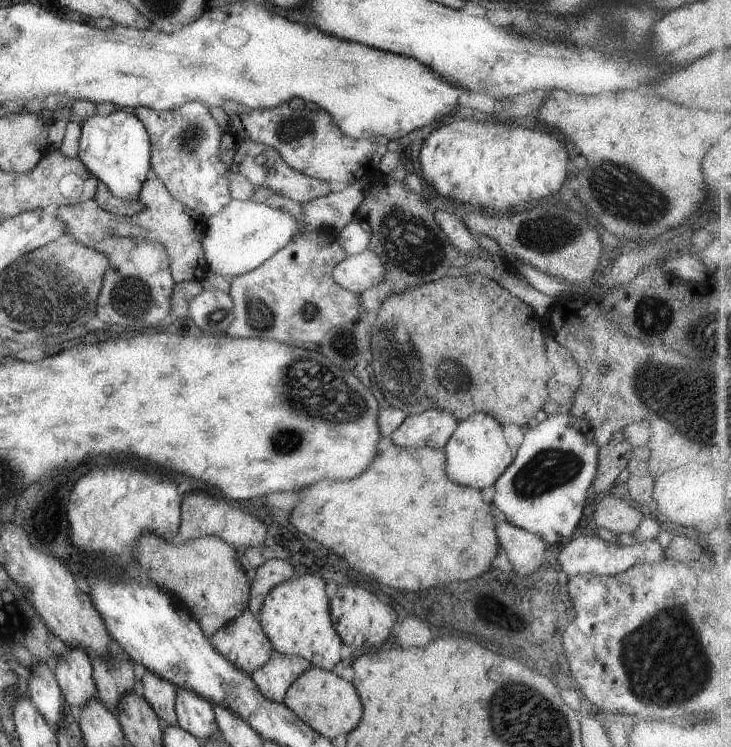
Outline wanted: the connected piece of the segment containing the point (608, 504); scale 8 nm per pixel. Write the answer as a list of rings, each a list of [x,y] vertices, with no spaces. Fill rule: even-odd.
[[[608,493],[597,502],[592,514],[597,527],[614,533],[632,533],[646,516],[643,509]]]

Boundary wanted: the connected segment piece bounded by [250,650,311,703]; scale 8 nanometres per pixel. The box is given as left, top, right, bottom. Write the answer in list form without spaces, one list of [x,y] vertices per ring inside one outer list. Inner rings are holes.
[[[272,650],[267,662],[256,668],[250,677],[267,700],[283,703],[287,688],[310,666],[310,662],[301,657],[289,657]]]

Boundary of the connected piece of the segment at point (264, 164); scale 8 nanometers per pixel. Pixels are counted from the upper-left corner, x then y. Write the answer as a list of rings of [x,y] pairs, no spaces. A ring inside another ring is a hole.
[[[239,141],[233,158],[233,170],[239,172],[255,186],[265,186],[274,194],[294,200],[300,205],[311,199],[331,193],[329,183],[320,181],[289,168],[280,154],[271,147],[253,141]]]

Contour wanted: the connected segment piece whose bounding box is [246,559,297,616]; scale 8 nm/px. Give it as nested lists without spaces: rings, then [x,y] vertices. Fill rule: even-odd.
[[[269,559],[250,574],[249,598],[246,608],[257,616],[265,595],[278,584],[297,576],[287,561]]]

